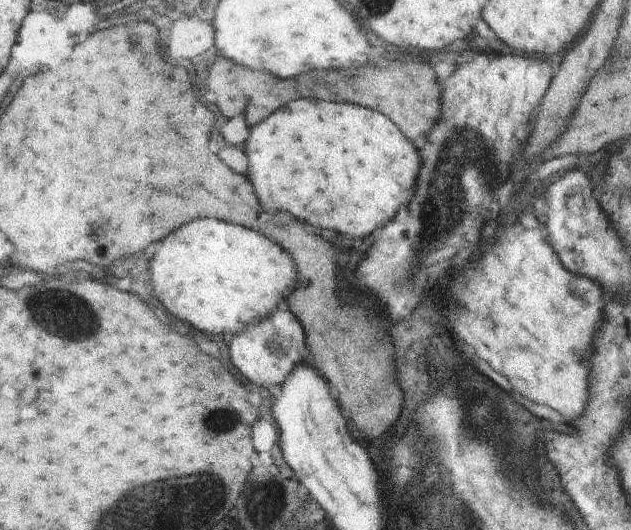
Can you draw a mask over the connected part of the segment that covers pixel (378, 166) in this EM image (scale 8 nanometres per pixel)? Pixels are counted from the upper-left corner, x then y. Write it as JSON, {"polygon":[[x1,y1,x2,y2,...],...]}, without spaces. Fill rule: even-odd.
{"polygon":[[311,97,299,98,297,104,293,104,291,110,281,108,277,112,271,113,263,122,253,125,247,131,247,158,249,158,249,180,254,186,254,191,260,205,266,211,287,211,298,221,308,222,315,228,329,228,335,230,339,234,345,234,347,238,361,238,361,236,369,236,375,228,387,224,389,220,395,218,402,208,405,208,410,200,414,197,415,188,418,181,418,172,421,168,421,156,417,152,417,148,413,146,412,140,407,138,400,130,381,112,377,110,369,110,363,106,353,106,353,104,344,103,343,101,319,102,319,100,311,100]]}

